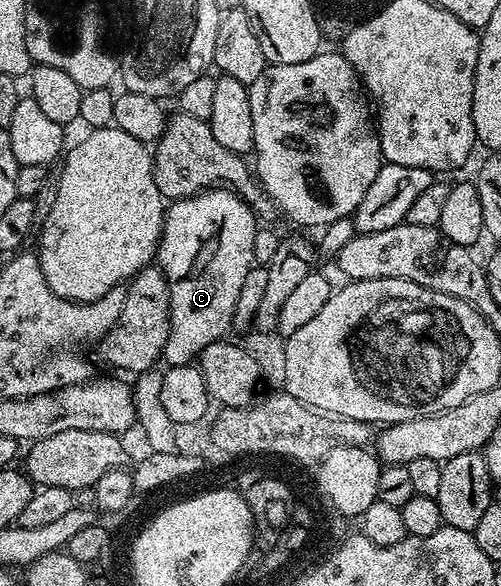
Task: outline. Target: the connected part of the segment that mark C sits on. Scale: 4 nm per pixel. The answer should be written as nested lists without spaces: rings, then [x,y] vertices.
[[[227,187],[210,188],[185,200],[173,200],[167,205],[164,225],[160,231],[160,244],[154,257],[164,277],[169,282],[170,330],[162,357],[168,366],[182,366],[193,363],[214,342],[225,339],[232,328],[234,310],[238,294],[242,294],[242,282],[254,267],[254,234],[258,227],[258,217],[242,196]]]

